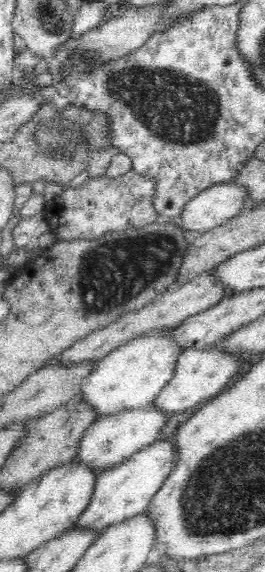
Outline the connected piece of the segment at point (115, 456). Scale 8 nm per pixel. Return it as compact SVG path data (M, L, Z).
M153 404L138 409L120 411L116 415L96 418L77 441L74 462L87 467L96 475L106 469L112 469L134 456L134 453L138 453L143 447L154 443L162 427L166 425L166 421L168 421L168 414L158 413Z

